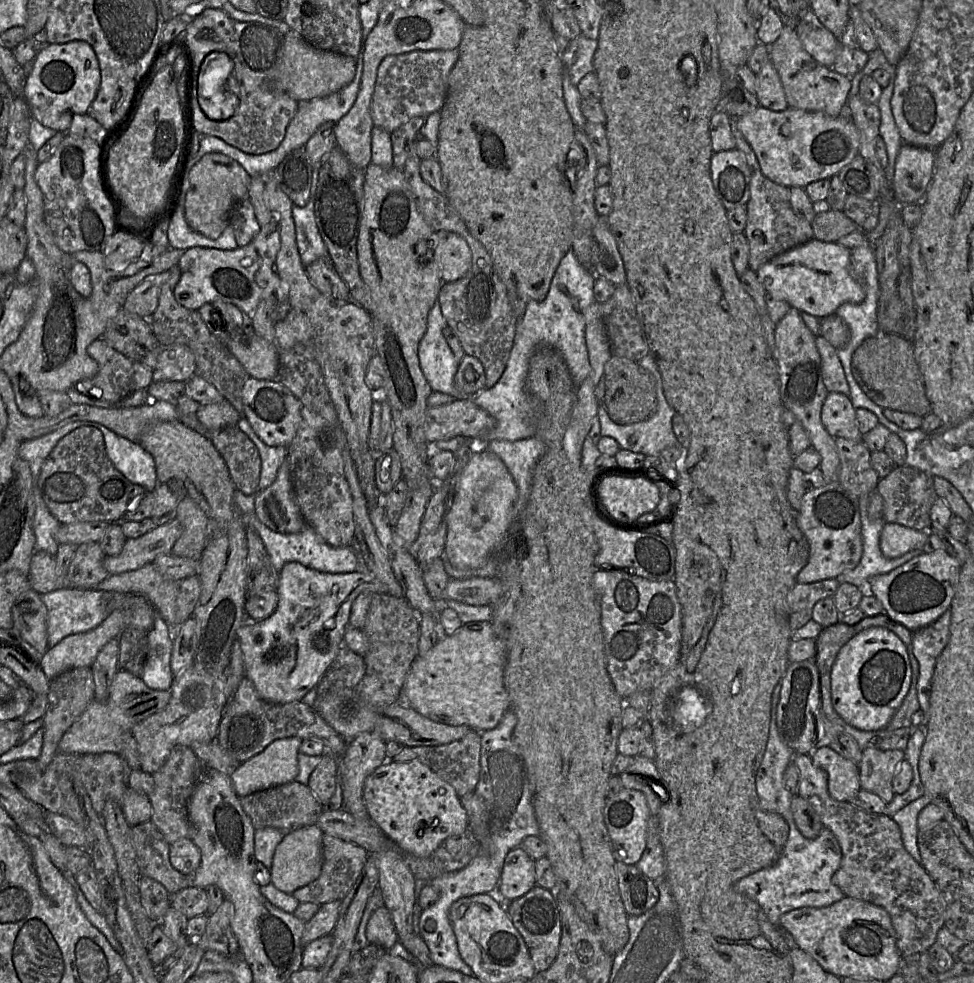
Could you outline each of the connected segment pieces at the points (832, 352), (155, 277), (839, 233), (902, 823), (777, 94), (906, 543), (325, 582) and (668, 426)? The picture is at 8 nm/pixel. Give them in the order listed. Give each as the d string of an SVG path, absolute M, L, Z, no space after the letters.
M820 335L816 336L815 344L821 358L822 380L828 393L835 392L849 396L849 385L837 349Z
M163 271L144 278L126 297L123 309L144 319L150 319L155 312L161 286L169 278L169 272Z
M829 210L815 214L811 224L813 238L822 242L837 242L841 237L859 230L843 211Z
M923 795L892 816L893 820L900 827L902 842L906 851L920 864L921 855L918 847L918 815L921 810L931 802L931 798L928 795Z
M770 58L756 74L756 98L759 106L772 111L784 111L787 101L777 70Z
M885 523L880 533L880 549L888 559L898 558L911 550L922 550L929 531L918 531L899 524Z
M288 562L279 572L276 591L278 604L275 611L264 620L246 621L237 629L237 637L244 656L246 677L252 681L258 695L268 702L285 704L300 701L332 667L343 644L356 597L363 591L387 593L388 590L368 569L362 572L330 573L306 567L299 562Z
M649 353L637 362L641 367L649 371L654 377L657 391L657 409L655 414L651 418L642 422L620 425L615 423L609 417L605 407L600 404L597 411L597 417L600 422L600 434L601 436L610 437L616 440L620 446L620 449L625 449L634 453L640 453L645 456L660 456L661 452L665 448L679 446L672 428L672 419L674 418L676 412L666 399L662 377L653 354Z

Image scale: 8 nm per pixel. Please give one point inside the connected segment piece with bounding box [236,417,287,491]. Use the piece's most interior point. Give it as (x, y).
(271, 457)

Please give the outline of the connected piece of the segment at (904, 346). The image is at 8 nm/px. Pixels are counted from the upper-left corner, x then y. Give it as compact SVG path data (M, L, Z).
M879 332L865 339L853 353L851 371L861 390L879 407L921 417L931 412L923 377L914 356L913 343L902 336Z

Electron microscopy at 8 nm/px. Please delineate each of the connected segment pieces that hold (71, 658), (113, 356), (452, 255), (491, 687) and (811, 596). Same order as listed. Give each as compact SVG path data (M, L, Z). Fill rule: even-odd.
M116 609L95 628L84 633L69 635L49 648L42 656L40 667L49 680L72 668L91 667L100 649L111 639L118 638L124 628L124 611Z
M103 338L94 340L88 345L86 351L97 362L99 370L94 377L78 381L74 387L79 393L93 400L117 405L131 393L137 390L146 390L153 382L151 368L127 358L112 348Z
M435 232L432 238L431 256L443 283L461 279L471 267L471 251L468 244L453 232Z
M490 621L463 624L424 655L412 662L401 702L422 716L451 726L467 726L483 732L495 728L510 709L504 685L506 651Z
M826 579L809 584L797 583L786 599L791 631L800 629L812 619L815 604L824 598L833 597L839 585L837 579Z

